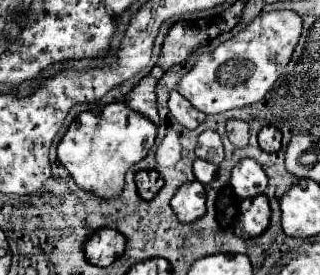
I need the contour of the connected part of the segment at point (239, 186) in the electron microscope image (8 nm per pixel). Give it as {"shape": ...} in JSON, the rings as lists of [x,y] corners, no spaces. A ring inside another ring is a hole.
{"shape":[[[244,158],[232,170],[232,186],[240,198],[254,198],[268,188],[268,176],[256,160]]]}

